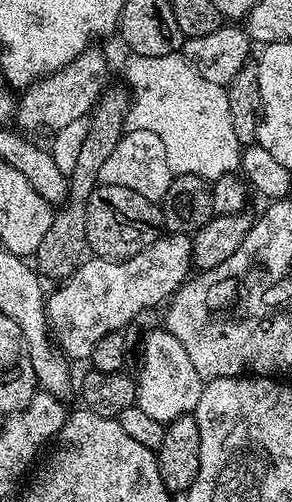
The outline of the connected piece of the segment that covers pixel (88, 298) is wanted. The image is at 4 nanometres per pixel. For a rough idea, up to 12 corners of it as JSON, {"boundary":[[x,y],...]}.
{"boundary":[[192,240],[129,259],[85,258],[46,299],[69,360],[171,300]]}

